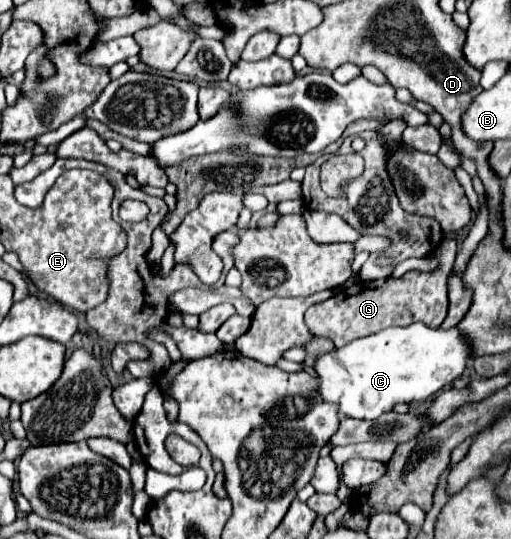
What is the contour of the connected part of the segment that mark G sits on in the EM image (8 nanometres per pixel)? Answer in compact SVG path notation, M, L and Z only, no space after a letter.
M444 239L438 245L436 257L440 261L440 269L434 273L422 271L408 271L402 277L386 277L376 281L362 281L356 283L324 303L312 305L306 315L304 323L314 335L324 335L334 341L336 347L346 345L350 339L366 337L378 333L392 325L410 325L414 321L422 321L424 325L438 329L448 311L448 273L454 267L456 259L456 239Z

